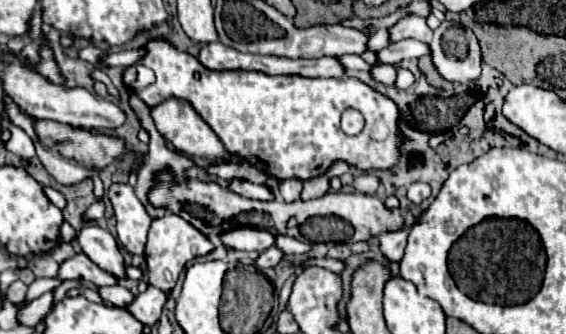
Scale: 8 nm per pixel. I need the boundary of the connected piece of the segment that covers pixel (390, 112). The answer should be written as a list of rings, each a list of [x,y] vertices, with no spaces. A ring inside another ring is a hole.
[[[151,41],[147,43],[147,55],[141,59],[141,63],[155,71],[155,83],[147,85],[145,89],[137,89],[137,95],[149,105],[157,105],[165,101],[167,97],[187,99],[195,107],[195,111],[207,121],[207,125],[215,131],[219,141],[223,143],[225,151],[231,155],[239,155],[241,159],[249,161],[253,167],[261,169],[269,177],[275,177],[279,181],[285,179],[313,179],[323,173],[335,163],[335,161],[347,161],[349,165],[371,171],[371,169],[393,169],[399,163],[401,157],[401,145],[405,143],[405,137],[399,133],[399,119],[401,113],[393,99],[387,95],[377,93],[363,81],[355,77],[343,77],[343,79],[311,79],[301,75],[265,75],[261,71],[211,71],[203,69],[203,65],[189,53],[177,51],[167,41]],[[345,109],[357,109],[365,117],[365,129],[349,137],[341,131],[339,119],[341,111]]]

